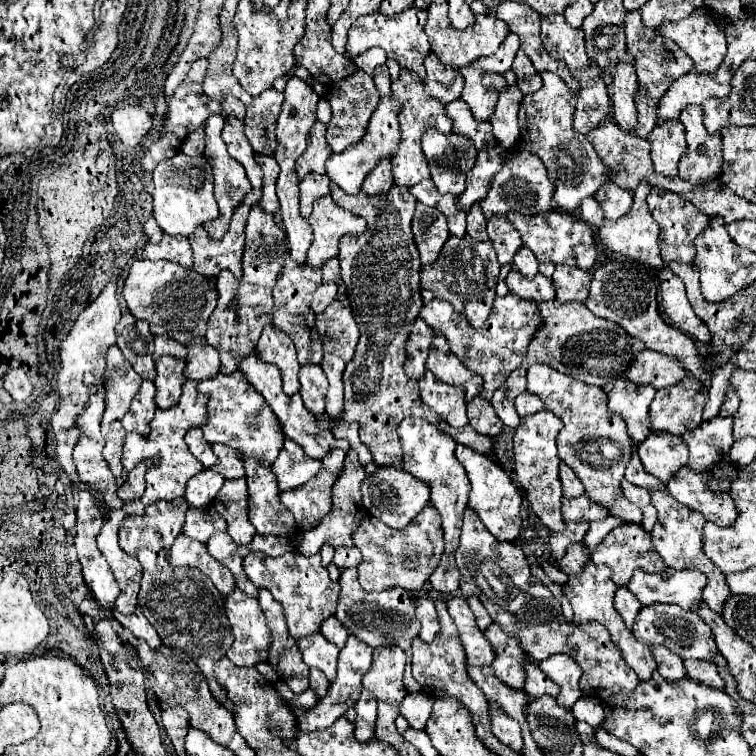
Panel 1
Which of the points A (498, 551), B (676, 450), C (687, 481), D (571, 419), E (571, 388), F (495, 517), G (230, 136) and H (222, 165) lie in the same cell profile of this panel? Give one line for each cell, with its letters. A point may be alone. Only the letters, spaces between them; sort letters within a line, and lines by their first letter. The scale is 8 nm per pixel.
A
B
C
D E
F
G
H

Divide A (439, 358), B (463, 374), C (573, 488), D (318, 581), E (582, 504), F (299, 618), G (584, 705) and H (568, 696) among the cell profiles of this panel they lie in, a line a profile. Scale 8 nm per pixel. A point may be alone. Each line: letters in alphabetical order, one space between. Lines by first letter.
A B
C
D F
E
G
H

